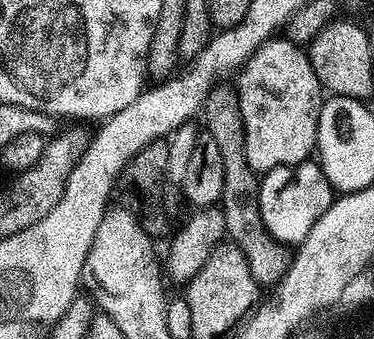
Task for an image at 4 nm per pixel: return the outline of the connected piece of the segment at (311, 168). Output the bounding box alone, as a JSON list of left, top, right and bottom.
[258,160,335,244]

